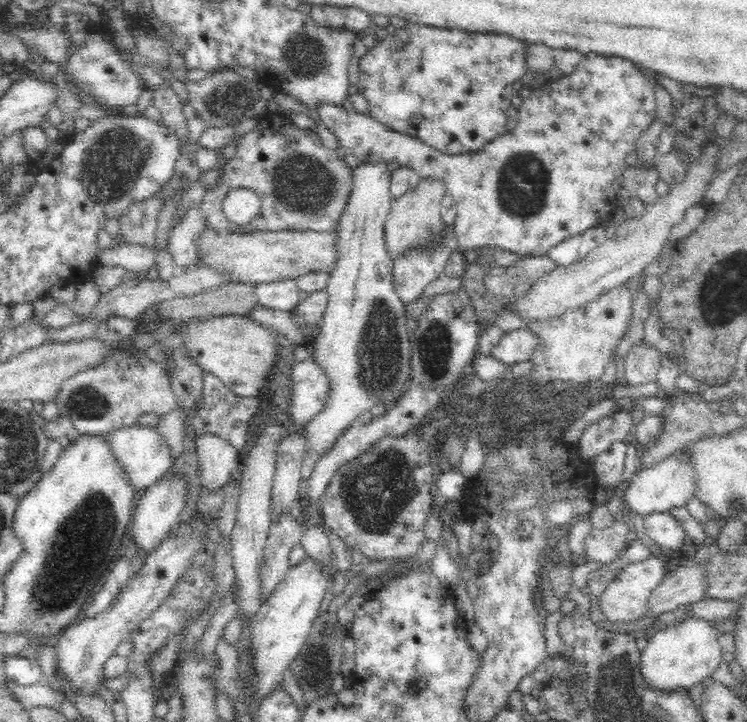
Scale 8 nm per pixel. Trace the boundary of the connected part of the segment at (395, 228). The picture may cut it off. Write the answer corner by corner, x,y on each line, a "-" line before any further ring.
444,175
419,178
418,184
407,190
401,197
391,202
391,209
385,222
386,240
389,254
393,259
406,248
415,243
427,242
434,238
439,227
442,226
441,202
447,194
447,182

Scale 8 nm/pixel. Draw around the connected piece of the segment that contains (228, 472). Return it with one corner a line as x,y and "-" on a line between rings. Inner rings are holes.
211,432
197,434
195,441
201,486
214,490
222,488
236,475
239,450
225,438

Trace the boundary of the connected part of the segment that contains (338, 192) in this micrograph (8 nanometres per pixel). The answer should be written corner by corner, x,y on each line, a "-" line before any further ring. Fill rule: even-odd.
268,112
266,118
241,136
234,156
225,163
218,188
207,192
196,207
213,228
333,232
350,196
351,171
341,153
326,147
315,132
299,129
282,114
-
239,188
252,191
260,205
258,214
246,224
227,218
223,207
228,192

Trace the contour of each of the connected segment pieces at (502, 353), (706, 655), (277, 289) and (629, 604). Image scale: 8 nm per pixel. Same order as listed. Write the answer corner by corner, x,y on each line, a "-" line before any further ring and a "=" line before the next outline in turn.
525,329
506,331
492,348
490,357
505,367
527,361
535,348
535,337
=
688,619
681,623
667,623
648,636
647,646
638,656
638,670
646,689
662,694
674,693
678,689
688,691
711,676
718,664
725,660
721,655
724,651
717,642
718,634
720,632
712,629
706,620
=
294,279
272,283
258,283
256,295
259,304
274,312
290,312
299,302
300,289
=
654,556
649,557
647,560
642,560
642,562
632,562
628,564
626,568
619,570
614,576
611,582
602,590
598,600
596,600
596,608
598,608
598,618
603,624
606,620
608,622
628,622
629,620
634,620
642,614
642,606
646,604
646,598
650,594
650,590
656,586
662,578
668,573
666,570
666,564
655,558

